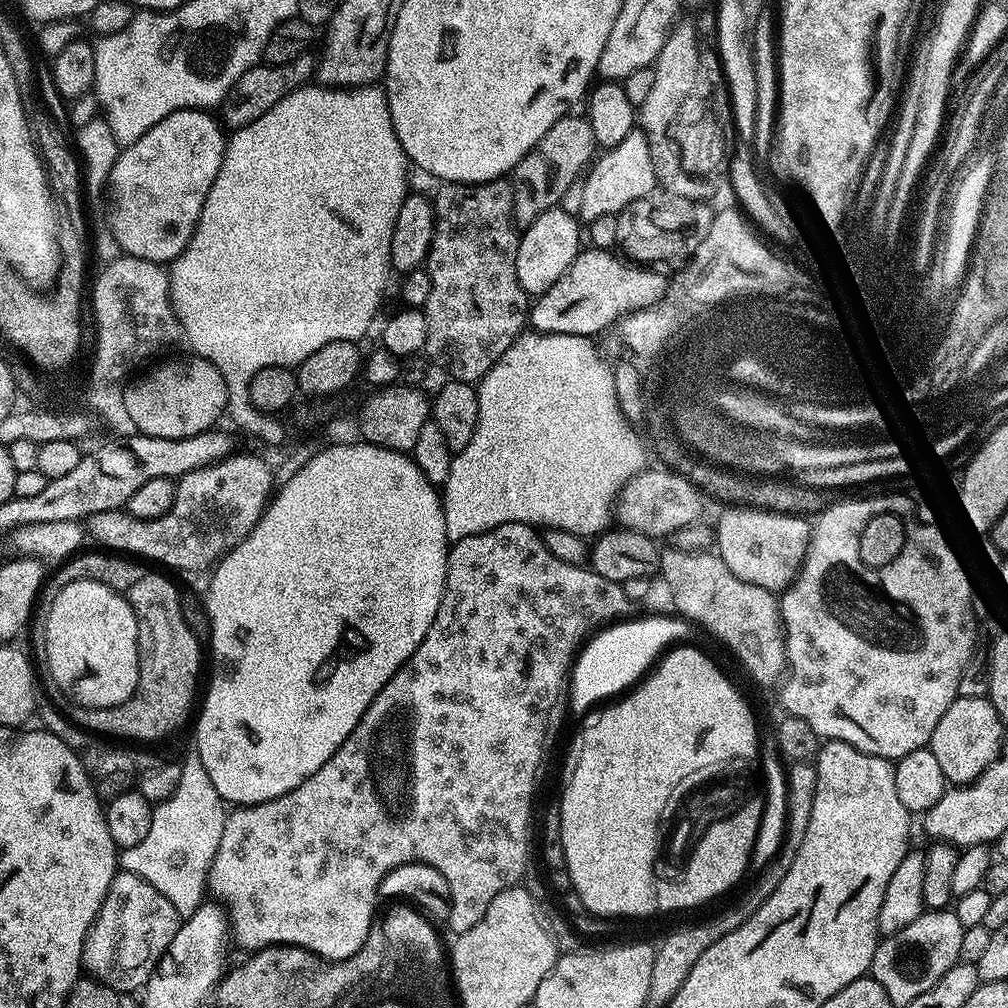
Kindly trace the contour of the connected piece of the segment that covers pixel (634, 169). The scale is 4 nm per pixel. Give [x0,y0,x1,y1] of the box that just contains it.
[578,130,658,222]

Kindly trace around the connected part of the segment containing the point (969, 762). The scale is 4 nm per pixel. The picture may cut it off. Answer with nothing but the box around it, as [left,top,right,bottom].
[930,696,1006,786]

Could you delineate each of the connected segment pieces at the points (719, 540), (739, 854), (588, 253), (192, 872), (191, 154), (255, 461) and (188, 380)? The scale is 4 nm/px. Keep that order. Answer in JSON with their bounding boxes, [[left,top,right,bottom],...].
[[714,506,810,590],[664,796,765,914],[530,247,669,336],[118,752,228,918],[107,108,226,266],[86,454,274,572],[123,356,228,440]]

